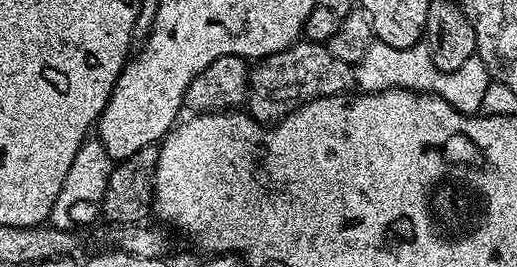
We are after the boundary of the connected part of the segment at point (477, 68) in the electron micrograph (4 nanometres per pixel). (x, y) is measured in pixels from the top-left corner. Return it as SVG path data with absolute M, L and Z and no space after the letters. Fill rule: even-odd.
M372 41L365 55L353 66L355 85L365 93L380 93L386 89L414 89L416 93L436 93L445 99L458 113L475 115L480 112L487 88L493 85L491 72L481 63L478 55L465 59L457 71L441 71L433 63L433 55L425 43L413 47L389 47L389 43Z

